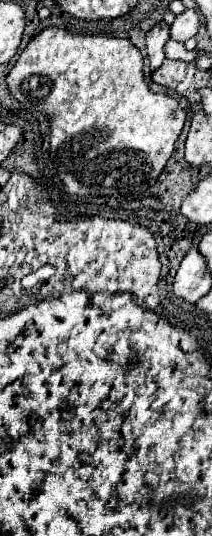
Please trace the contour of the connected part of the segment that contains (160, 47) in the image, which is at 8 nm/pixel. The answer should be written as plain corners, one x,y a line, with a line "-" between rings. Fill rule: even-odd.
155,24
147,32
147,58
149,58
151,70
161,66
161,62
165,60
167,40
169,40
169,26
167,24

